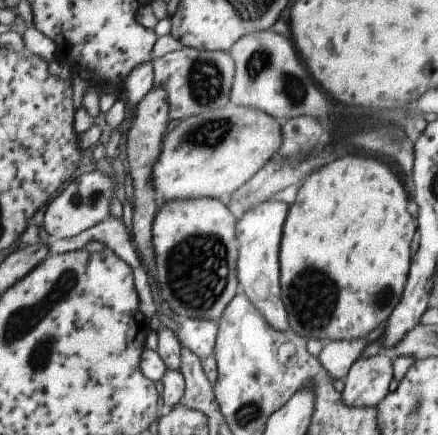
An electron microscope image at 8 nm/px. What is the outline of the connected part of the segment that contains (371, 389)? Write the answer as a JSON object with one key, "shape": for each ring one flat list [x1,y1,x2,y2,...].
{"shape":[[385,351,355,361,344,382,342,396,348,406,373,408,390,394,393,355]]}

